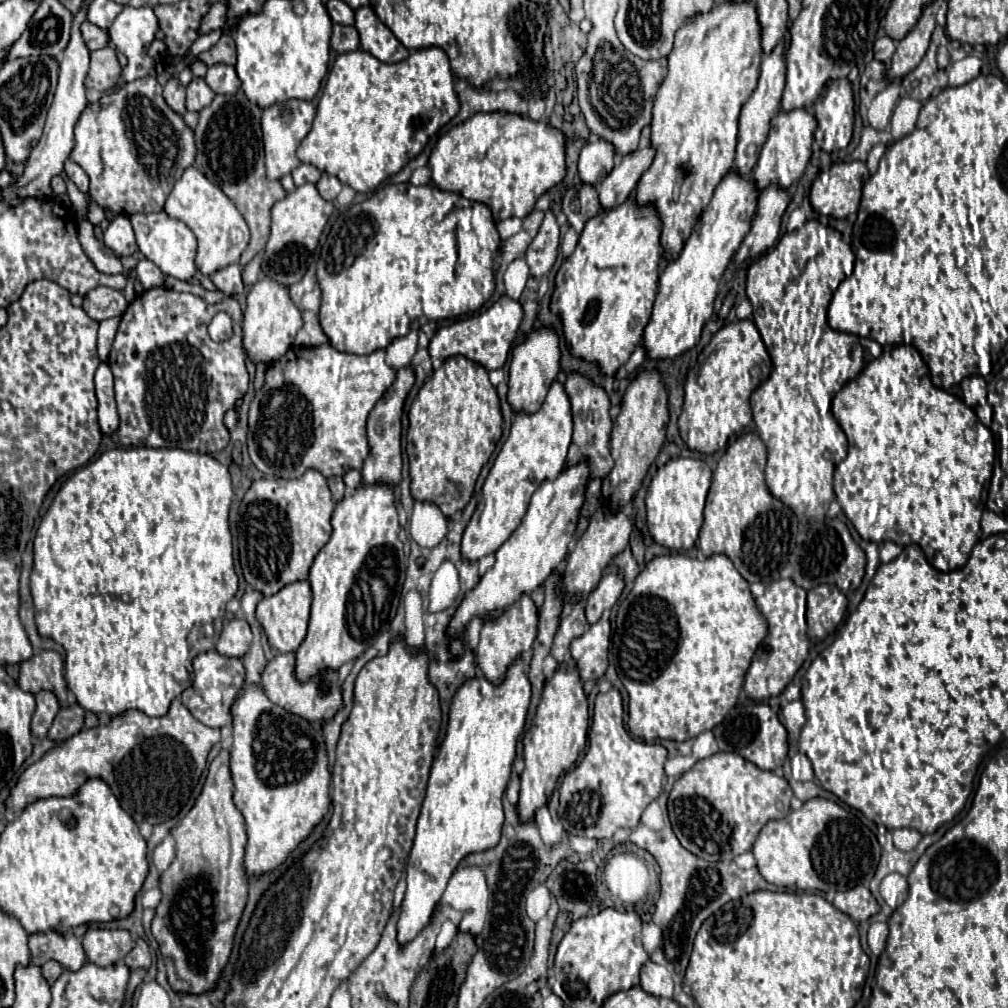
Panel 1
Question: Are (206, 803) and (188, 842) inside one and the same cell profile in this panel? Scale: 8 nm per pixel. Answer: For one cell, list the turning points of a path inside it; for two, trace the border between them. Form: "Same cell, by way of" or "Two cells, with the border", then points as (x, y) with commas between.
Same cell, by way of (200, 823)

